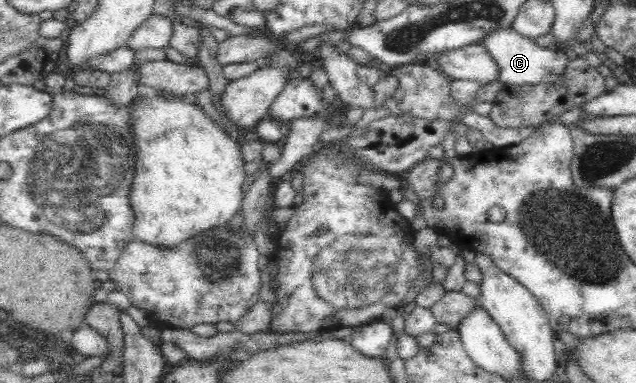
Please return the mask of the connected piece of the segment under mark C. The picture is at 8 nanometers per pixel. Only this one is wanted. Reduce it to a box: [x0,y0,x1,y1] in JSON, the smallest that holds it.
[479,27,568,84]

